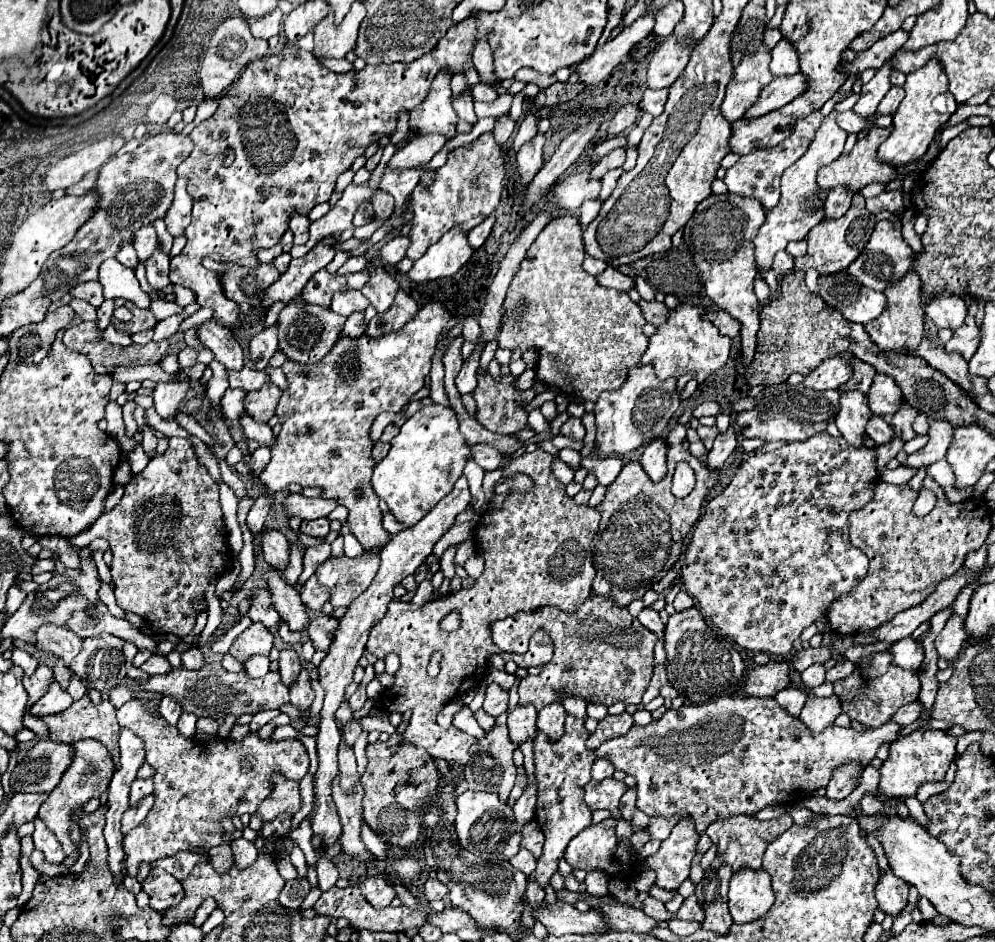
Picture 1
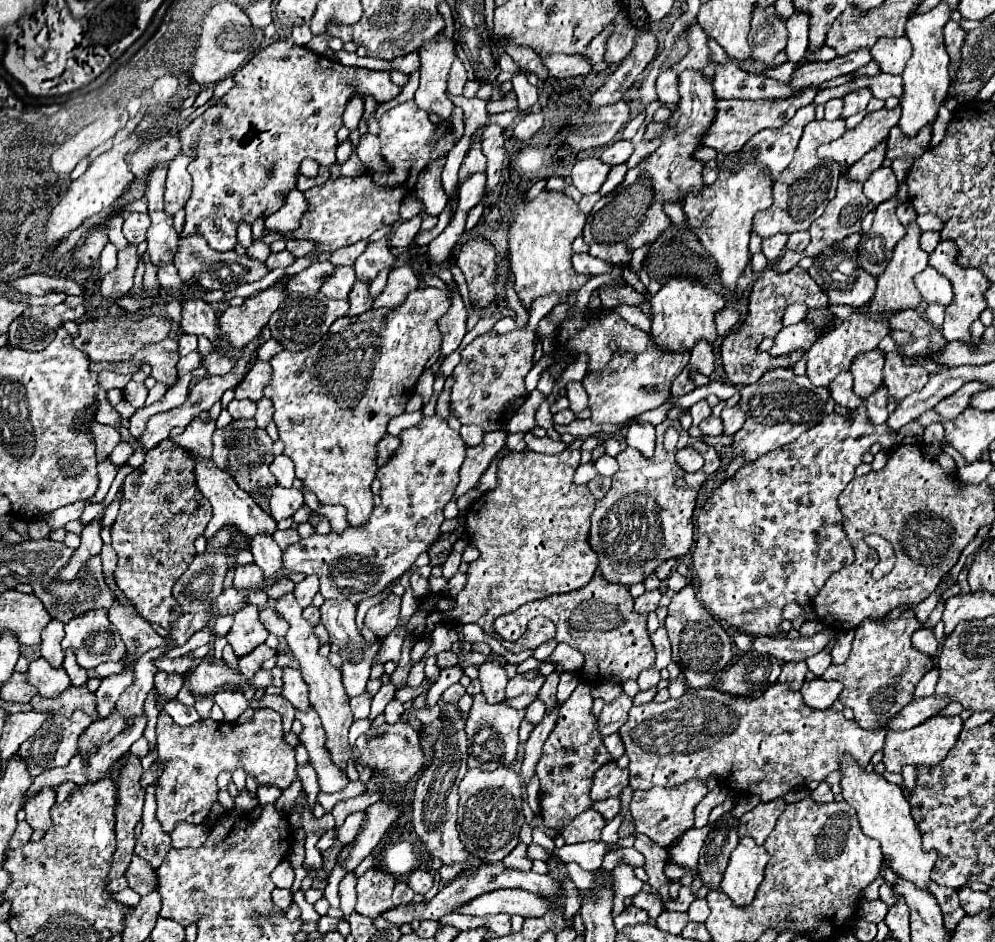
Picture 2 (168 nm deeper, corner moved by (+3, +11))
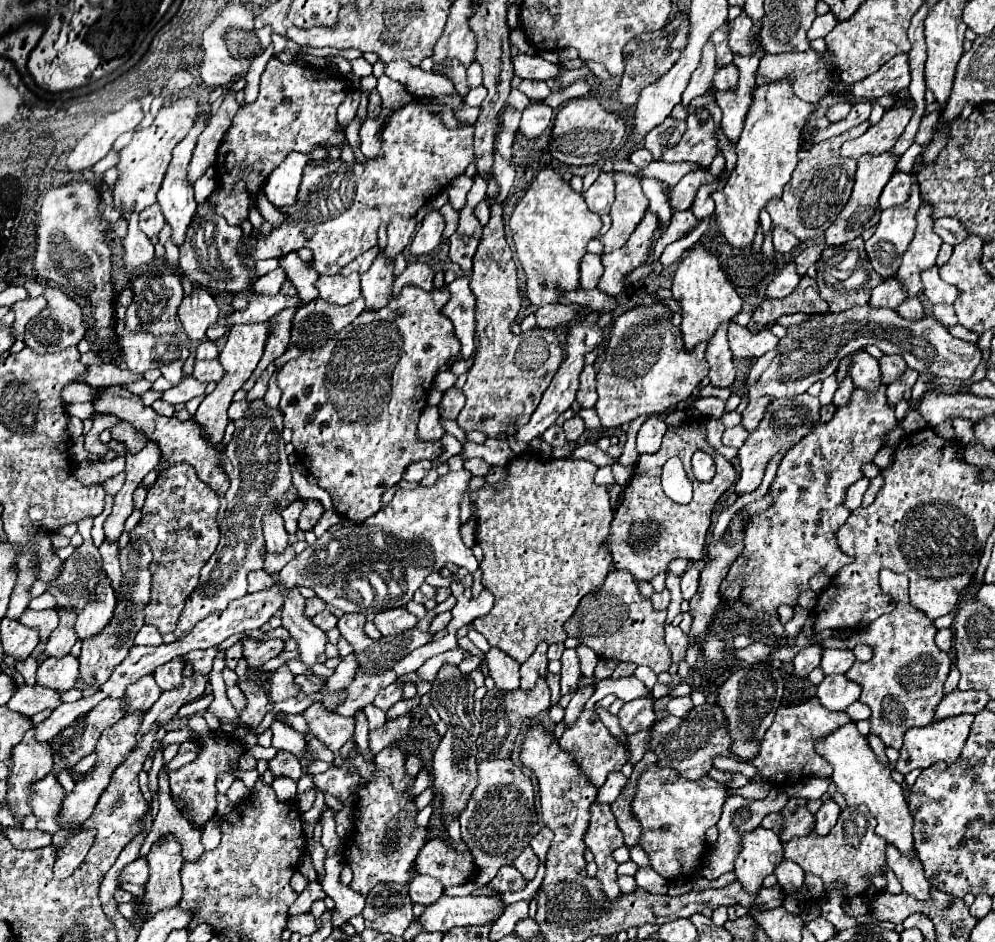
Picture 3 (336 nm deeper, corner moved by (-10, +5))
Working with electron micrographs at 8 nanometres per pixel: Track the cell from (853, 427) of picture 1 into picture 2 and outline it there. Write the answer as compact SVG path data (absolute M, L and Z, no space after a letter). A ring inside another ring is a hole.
M850 371L838 375L838 377L830 383L828 389L830 389L830 393L832 393L832 399L834 399L838 405L842 405L842 407L846 407L846 409L850 409L850 411L854 411L854 409L858 409L858 407L862 405L862 399L858 399L856 393L852 391L852 373L850 373Z

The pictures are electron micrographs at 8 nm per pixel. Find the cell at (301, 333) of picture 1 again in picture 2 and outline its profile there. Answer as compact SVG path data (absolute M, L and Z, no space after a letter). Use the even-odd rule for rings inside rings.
M320 291L318 293L298 293L298 297L288 295L282 305L272 313L270 321L268 321L268 327L272 331L272 337L288 351L302 351L302 349L308 349L310 345L314 345L318 339L322 339L330 325L346 315L348 311L348 301L334 301L334 299L328 299L326 295L322 295Z

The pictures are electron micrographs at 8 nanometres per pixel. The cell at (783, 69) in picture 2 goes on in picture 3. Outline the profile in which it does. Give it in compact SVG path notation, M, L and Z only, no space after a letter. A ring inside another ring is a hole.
M895 55L889 59L877 73L869 75L867 79L853 83L853 85L843 85L837 83L835 91L851 91L855 97L865 97L865 99L879 99L889 93L899 93L901 89L907 89L911 81L909 75L909 61L907 55Z

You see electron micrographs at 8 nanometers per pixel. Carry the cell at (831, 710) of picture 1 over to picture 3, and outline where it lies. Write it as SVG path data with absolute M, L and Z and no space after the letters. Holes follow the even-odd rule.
M829 675L817 687L817 697L823 707L829 711L845 711L853 701L857 701L861 689L855 681L847 679L845 675Z

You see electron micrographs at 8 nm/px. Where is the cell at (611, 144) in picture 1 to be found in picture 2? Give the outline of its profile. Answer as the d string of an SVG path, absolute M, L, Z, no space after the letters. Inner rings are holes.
M643 111L637 115L637 117L630 120L630 122L622 130L622 137L626 140L631 140L636 134L637 130L646 118L646 113Z

